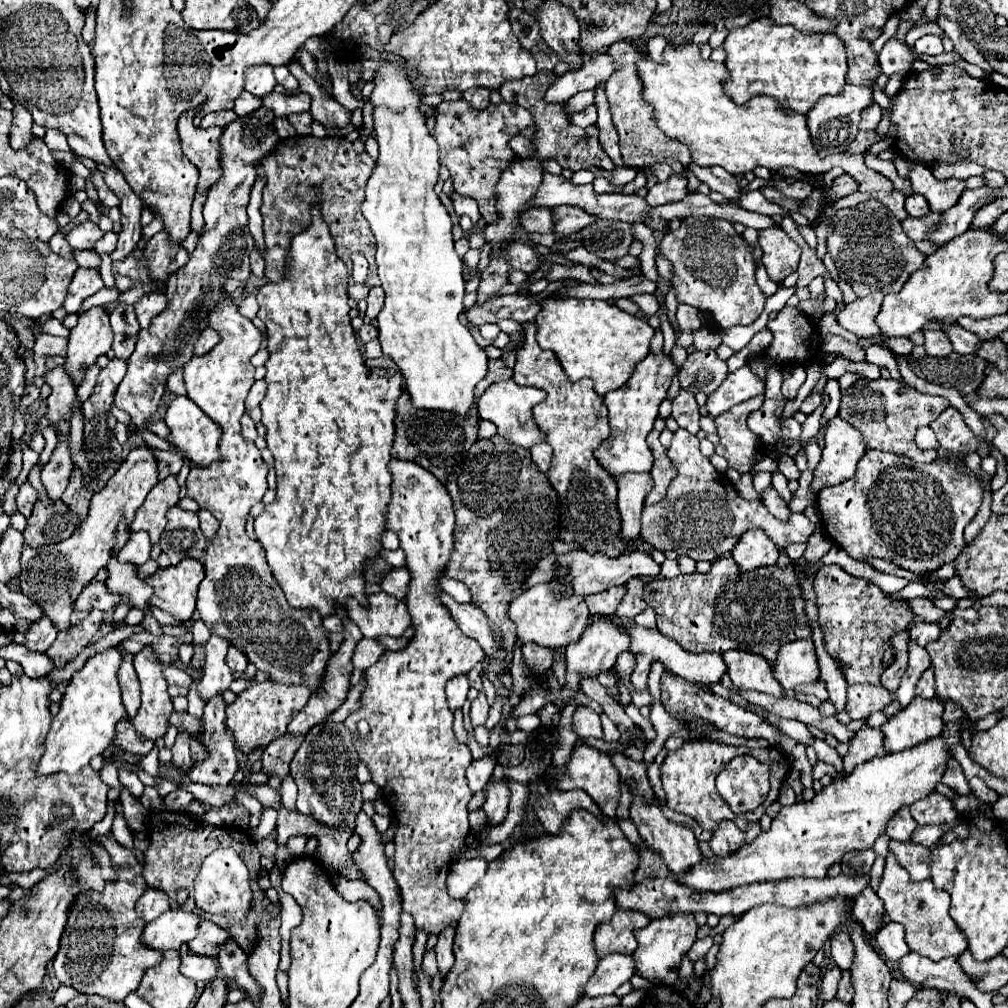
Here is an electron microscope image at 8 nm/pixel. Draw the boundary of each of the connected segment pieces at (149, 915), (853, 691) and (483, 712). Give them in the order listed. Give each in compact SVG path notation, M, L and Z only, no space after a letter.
M149 887L149 889L139 897L139 901L137 901L137 915L139 915L145 923L149 923L149 921L153 921L155 917L159 917L161 913L165 913L169 907L171 907L171 903L169 903L167 893L163 893L161 889Z
M849 685L847 687L847 707L851 719L867 719L871 713L881 711L893 701L893 695L883 689L883 685Z
M479 691L477 699L471 703L471 723L473 723L473 727L483 725L487 721L487 715L489 715L489 701L487 701L485 693Z

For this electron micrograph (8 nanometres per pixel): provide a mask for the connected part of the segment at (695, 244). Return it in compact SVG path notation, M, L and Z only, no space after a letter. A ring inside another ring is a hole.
M685 219L677 231L669 231L659 251L673 263L673 287L679 303L709 311L717 329L751 325L765 307L765 293L755 281L755 265L745 239L725 219Z

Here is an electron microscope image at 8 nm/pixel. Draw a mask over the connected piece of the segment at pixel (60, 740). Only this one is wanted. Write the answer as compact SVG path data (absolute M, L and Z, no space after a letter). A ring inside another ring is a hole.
M111 647L89 657L85 667L73 675L61 699L61 709L51 721L51 729L45 739L45 753L37 767L39 775L49 775L57 771L77 773L81 767L89 765L93 757L103 755L109 749L117 733L115 725L125 719L121 685L117 679L121 661L123 653L117 647Z

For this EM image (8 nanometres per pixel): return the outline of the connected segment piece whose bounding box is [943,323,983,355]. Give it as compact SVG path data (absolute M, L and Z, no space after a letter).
M957 323L943 325L943 331L949 335L955 353L959 353L959 355L977 355L979 345L983 343L981 337L977 337L977 335L965 331L965 329L961 329Z

